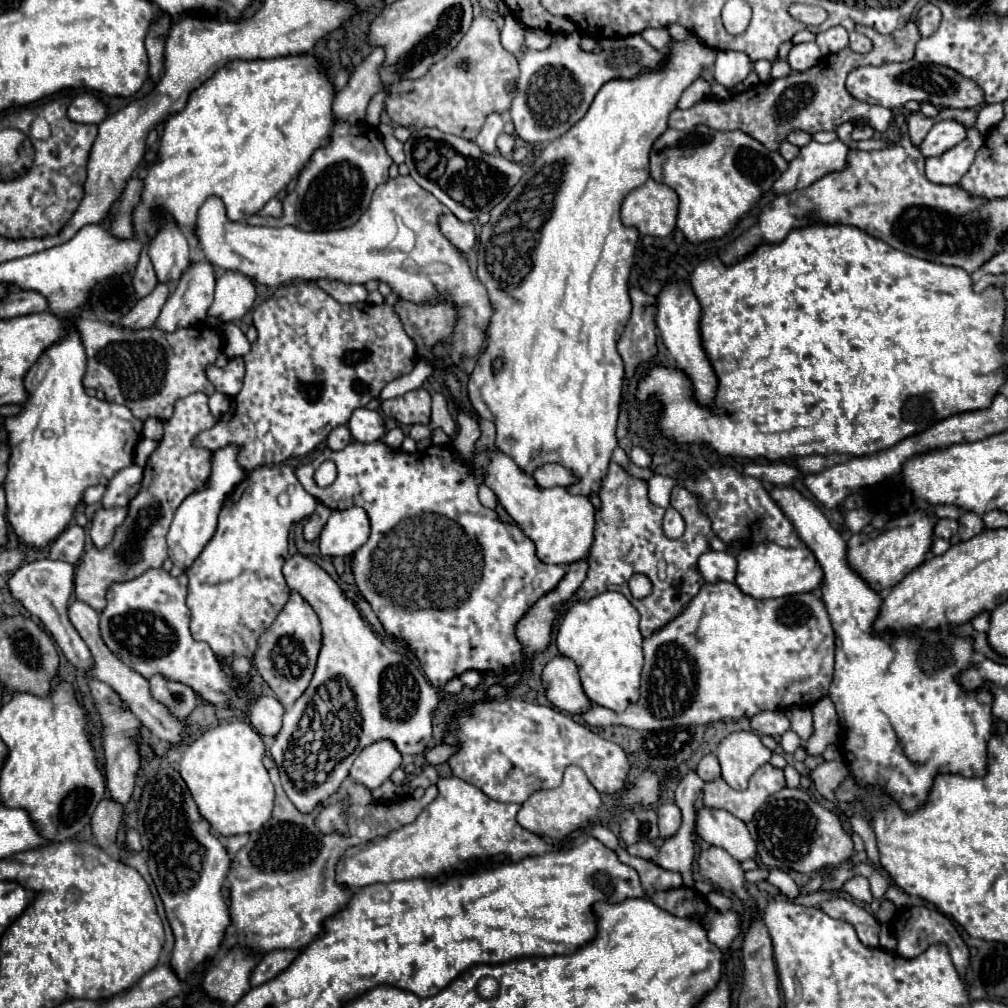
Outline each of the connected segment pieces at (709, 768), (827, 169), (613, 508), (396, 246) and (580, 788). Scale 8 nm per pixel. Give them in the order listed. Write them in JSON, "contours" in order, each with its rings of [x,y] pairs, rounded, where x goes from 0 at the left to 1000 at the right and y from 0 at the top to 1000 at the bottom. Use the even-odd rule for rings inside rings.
{"contours":[[[[699,749],[693,759],[691,759],[691,769],[697,773],[697,775],[705,775],[705,773],[711,773],[713,771],[713,755],[709,749]]],[[[832,138],[824,142],[801,142],[783,162],[783,168],[775,174],[775,178],[769,180],[769,191],[777,193],[789,188],[799,188],[820,172],[836,170],[836,166],[840,166],[842,150],[844,148]]],[[[608,457],[604,459],[602,471],[596,477],[594,493],[596,505],[590,513],[590,537],[582,553],[584,568],[572,584],[572,590],[576,596],[582,596],[598,586],[618,588],[636,610],[636,630],[644,632],[648,626],[656,624],[660,618],[670,614],[697,582],[699,574],[691,566],[691,555],[693,551],[703,547],[703,535],[709,531],[705,527],[705,517],[699,511],[695,511],[691,495],[682,485],[668,483],[666,503],[670,503],[678,511],[682,523],[678,533],[674,535],[660,533],[656,523],[660,505],[644,499],[640,477],[626,473]],[[628,568],[638,568],[646,574],[648,588],[644,592],[630,594],[624,588],[622,574]]],[[[406,174],[387,177],[375,185],[368,195],[364,211],[358,213],[356,221],[336,227],[336,229],[313,229],[305,231],[295,225],[249,225],[245,221],[225,219],[223,205],[215,195],[207,195],[199,203],[199,213],[195,213],[195,237],[199,237],[199,245],[209,263],[215,263],[225,269],[237,269],[255,281],[263,281],[267,285],[277,285],[283,279],[293,277],[334,277],[340,281],[362,283],[364,279],[380,279],[388,285],[388,289],[408,301],[436,301],[447,299],[453,309],[453,318],[449,322],[449,330],[445,338],[434,340],[430,344],[432,356],[439,356],[443,362],[451,362],[461,354],[471,354],[475,346],[483,342],[483,324],[489,313],[489,305],[483,295],[481,283],[467,271],[463,255],[447,243],[447,239],[436,227],[436,215],[441,211],[441,205],[422,188],[418,188]],[[360,229],[366,229],[362,235]]],[[[566,759],[566,761],[563,761],[563,765],[559,769],[559,777],[553,783],[531,785],[517,799],[517,803],[513,807],[513,814],[517,820],[521,820],[527,826],[539,826],[539,828],[545,828],[547,832],[555,834],[555,832],[563,830],[566,824],[588,814],[592,811],[594,801],[596,801],[594,785],[584,777],[584,773],[580,771],[580,767],[574,761]]]]}

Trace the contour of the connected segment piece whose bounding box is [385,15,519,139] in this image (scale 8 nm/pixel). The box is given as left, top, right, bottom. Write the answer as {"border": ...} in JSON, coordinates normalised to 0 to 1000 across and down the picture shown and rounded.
{"border":[[[477,15],[469,19],[457,43],[439,61],[430,64],[422,76],[412,80],[398,78],[386,84],[388,94],[382,100],[382,110],[400,126],[434,126],[447,134],[471,138],[483,114],[505,112],[511,90],[507,90],[503,82],[511,82],[513,76],[513,59],[499,49],[493,25]]]}

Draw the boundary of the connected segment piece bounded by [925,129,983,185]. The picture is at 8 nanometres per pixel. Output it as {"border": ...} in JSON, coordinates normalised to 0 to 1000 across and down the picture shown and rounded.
{"border":[[[969,128],[959,130],[959,138],[938,150],[934,156],[924,156],[918,160],[918,174],[924,182],[947,184],[963,166],[969,148],[975,144],[975,134]]]}

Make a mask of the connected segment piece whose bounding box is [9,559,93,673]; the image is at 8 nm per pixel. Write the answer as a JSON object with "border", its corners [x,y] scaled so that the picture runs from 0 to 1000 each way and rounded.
{"border":[[[39,555],[33,559],[21,561],[9,574],[9,584],[11,588],[25,600],[25,604],[41,614],[45,624],[53,630],[57,640],[61,642],[63,650],[66,652],[68,658],[72,658],[76,664],[82,664],[84,668],[92,662],[92,650],[76,624],[70,620],[66,612],[66,600],[68,600],[68,590],[72,586],[72,570],[74,563],[64,559],[64,557],[51,557],[51,555]]]}

